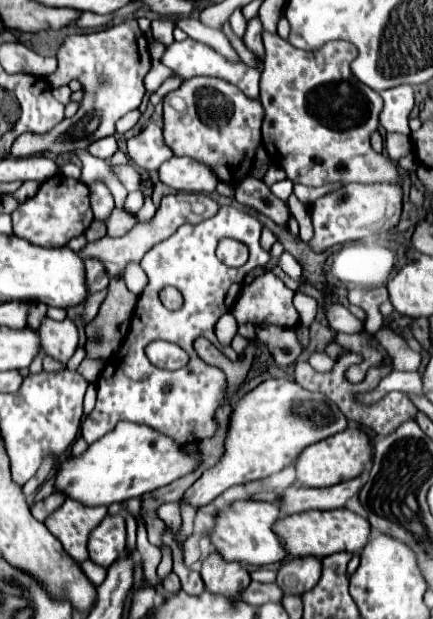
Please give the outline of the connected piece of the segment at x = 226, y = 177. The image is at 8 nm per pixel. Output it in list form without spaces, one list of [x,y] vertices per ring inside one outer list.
[[[192,77],[182,81],[182,85],[164,97],[164,139],[176,157],[190,157],[208,169],[214,171],[218,181],[236,187],[246,177],[252,175],[252,167],[256,161],[256,149],[262,145],[260,125],[264,119],[264,109],[260,97],[246,97],[236,85],[214,77]]]

